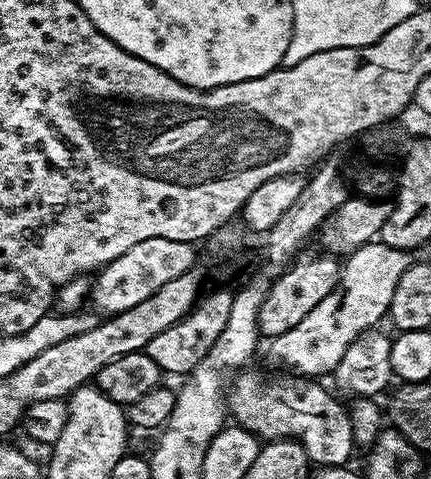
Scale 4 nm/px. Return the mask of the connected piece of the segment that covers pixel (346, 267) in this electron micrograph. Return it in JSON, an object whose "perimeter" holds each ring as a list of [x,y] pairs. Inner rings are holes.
{"perimeter":[[[379,242],[364,244],[354,250],[343,261],[340,269],[340,283],[336,285],[336,289],[326,298],[322,298],[322,302],[318,302],[318,306],[314,306],[314,310],[310,310],[310,314],[306,314],[306,318],[302,318],[302,322],[294,326],[294,330],[286,330],[286,334],[271,337],[273,358],[278,363],[285,364],[288,367],[285,369],[304,378],[324,378],[320,376],[326,375],[327,372],[328,375],[335,373],[338,362],[342,362],[342,354],[346,354],[346,349],[350,347],[350,342],[354,342],[358,334],[379,325],[376,323],[388,316],[394,286],[398,286],[398,278],[402,278],[402,274],[406,274],[408,269],[410,263],[408,256],[409,253],[405,249]]]}

